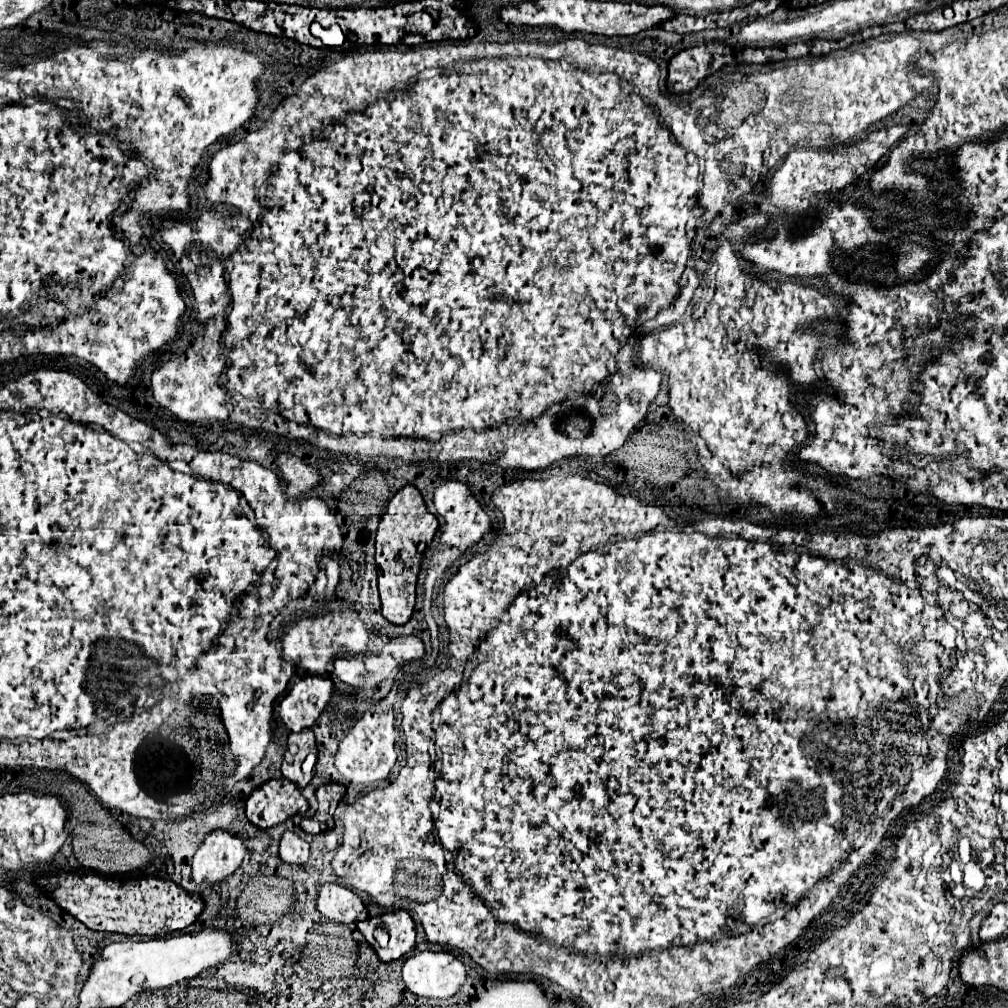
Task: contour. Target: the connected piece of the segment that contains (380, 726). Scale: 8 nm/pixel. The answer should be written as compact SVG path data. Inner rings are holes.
M378 705L376 709L366 711L350 733L340 741L336 753L336 769L344 779L350 783L376 783L388 777L390 769L396 763L396 749L394 749L394 711L388 705Z

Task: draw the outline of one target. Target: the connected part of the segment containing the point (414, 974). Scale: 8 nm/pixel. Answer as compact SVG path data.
M424 951L404 961L402 979L420 997L450 999L466 981L466 967L446 951Z

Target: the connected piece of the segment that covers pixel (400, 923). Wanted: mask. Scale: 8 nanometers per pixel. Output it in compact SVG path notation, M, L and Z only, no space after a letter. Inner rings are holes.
M402 909L392 911L392 913L384 913L380 917L370 917L362 923L356 923L356 925L362 931L364 939L374 947L380 961L384 961L384 963L396 961L396 959L400 959L400 957L404 957L416 949L416 925L414 925L412 917ZM378 927L388 931L388 935L390 935L388 947L380 947L376 943L374 931Z

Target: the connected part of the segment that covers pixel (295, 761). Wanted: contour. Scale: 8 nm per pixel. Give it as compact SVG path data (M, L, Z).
M304 729L300 733L290 733L288 749L286 749L284 763L282 763L282 775L288 781L292 781L298 789L306 787L312 779L312 775L304 775L302 769L300 769L300 765L306 759L308 753L318 753L312 729Z

